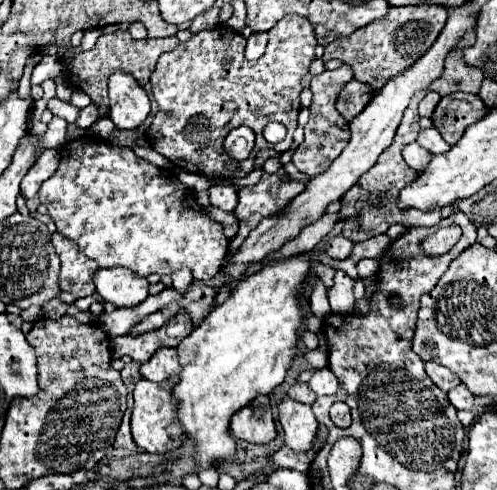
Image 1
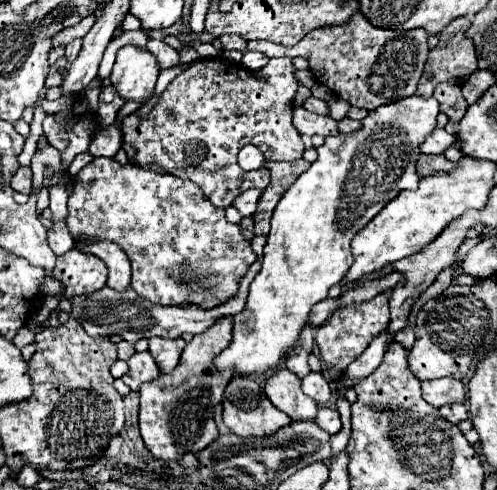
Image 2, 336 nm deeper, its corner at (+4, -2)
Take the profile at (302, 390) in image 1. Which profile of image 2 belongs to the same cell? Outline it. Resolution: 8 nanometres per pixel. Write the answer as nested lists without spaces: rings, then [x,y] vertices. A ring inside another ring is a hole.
[[[320,406],[318,408],[318,416],[314,420],[322,430],[330,432],[330,434],[336,434],[340,428],[342,428],[342,422],[340,422],[340,416],[334,408],[328,408],[328,406]]]

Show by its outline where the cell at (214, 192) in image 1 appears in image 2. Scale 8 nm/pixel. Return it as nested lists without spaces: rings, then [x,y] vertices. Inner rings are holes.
[[[244,190],[234,202],[232,206],[242,214],[242,216],[252,216],[256,212],[256,202],[260,198],[260,190]]]

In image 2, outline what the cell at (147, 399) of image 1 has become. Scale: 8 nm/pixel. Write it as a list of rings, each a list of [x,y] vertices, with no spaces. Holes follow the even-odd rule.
[[[218,318],[206,332],[194,334],[186,344],[174,374],[140,386],[140,434],[146,448],[158,460],[180,460],[188,452],[200,452],[218,438],[214,424],[214,406],[222,400],[222,392],[232,374],[220,374],[212,360],[232,340],[232,320]]]

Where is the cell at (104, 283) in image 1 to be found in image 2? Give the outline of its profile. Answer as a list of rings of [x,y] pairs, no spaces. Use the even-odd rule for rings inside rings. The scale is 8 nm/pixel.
[[[102,240],[94,244],[76,244],[76,248],[104,260],[108,268],[108,282],[106,282],[108,288],[124,292],[130,286],[130,260],[120,250],[120,246],[116,246],[114,242]]]

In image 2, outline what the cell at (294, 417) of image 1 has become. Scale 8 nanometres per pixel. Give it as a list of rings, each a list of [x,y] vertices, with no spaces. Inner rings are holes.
[[[282,368],[274,376],[270,376],[264,392],[270,402],[278,410],[286,412],[294,422],[306,422],[316,418],[318,404],[300,390],[300,378],[296,378],[296,374],[292,374],[290,370]]]

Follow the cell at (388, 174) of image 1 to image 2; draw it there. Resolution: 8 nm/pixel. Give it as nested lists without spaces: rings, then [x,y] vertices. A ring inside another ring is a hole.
[[[458,34],[454,38],[460,40],[440,38],[440,44],[430,50],[426,60],[428,62],[426,70],[418,84],[418,92],[416,92],[418,96],[430,98],[436,84],[442,80],[456,80],[456,84],[462,86],[468,80],[468,76],[478,68],[472,40],[466,38],[464,34]]]

